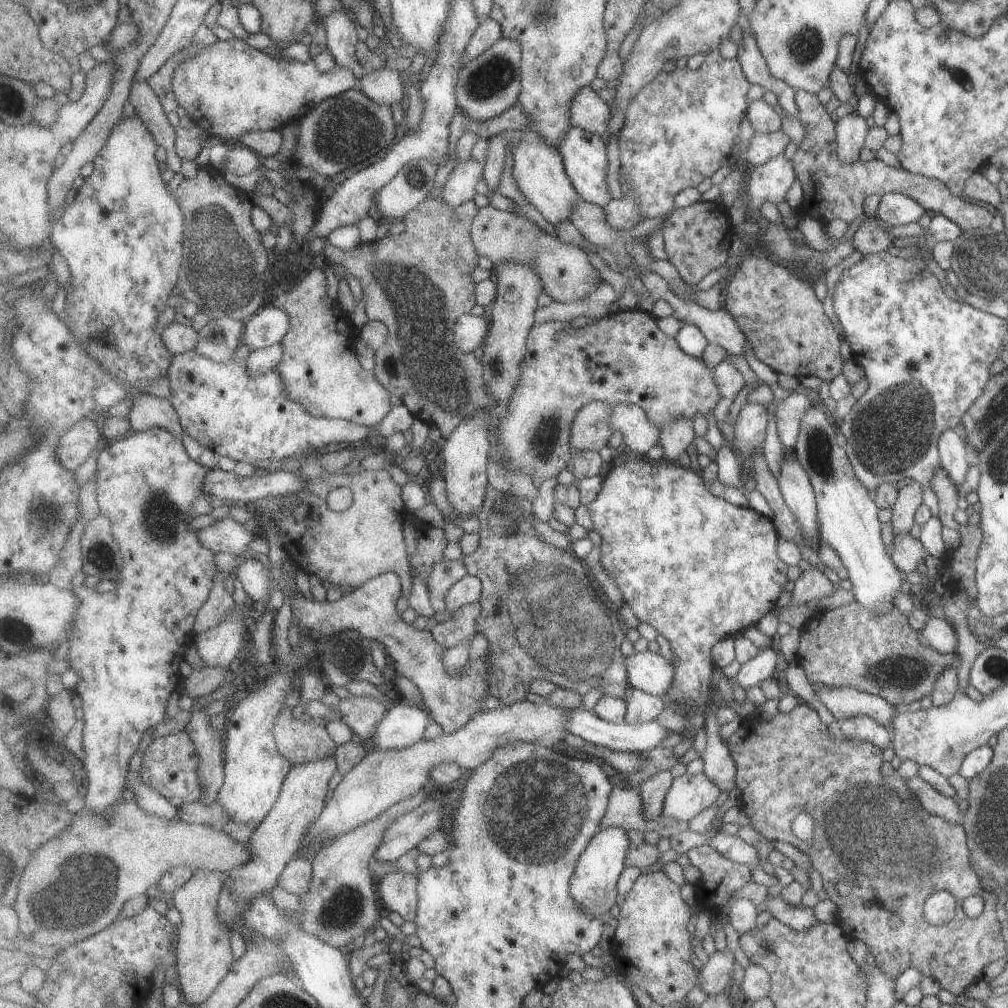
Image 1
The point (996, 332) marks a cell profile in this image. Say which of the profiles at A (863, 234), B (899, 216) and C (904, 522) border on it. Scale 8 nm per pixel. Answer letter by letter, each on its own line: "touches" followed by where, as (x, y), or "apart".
A: touches (873, 253)
B: apart
C: touches (919, 483)

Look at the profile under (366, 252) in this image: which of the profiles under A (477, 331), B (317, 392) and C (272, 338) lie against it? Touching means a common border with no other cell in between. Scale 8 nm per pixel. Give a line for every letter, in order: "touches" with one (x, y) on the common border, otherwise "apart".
A: touches (453, 335)
B: touches (381, 383)
C: apart

